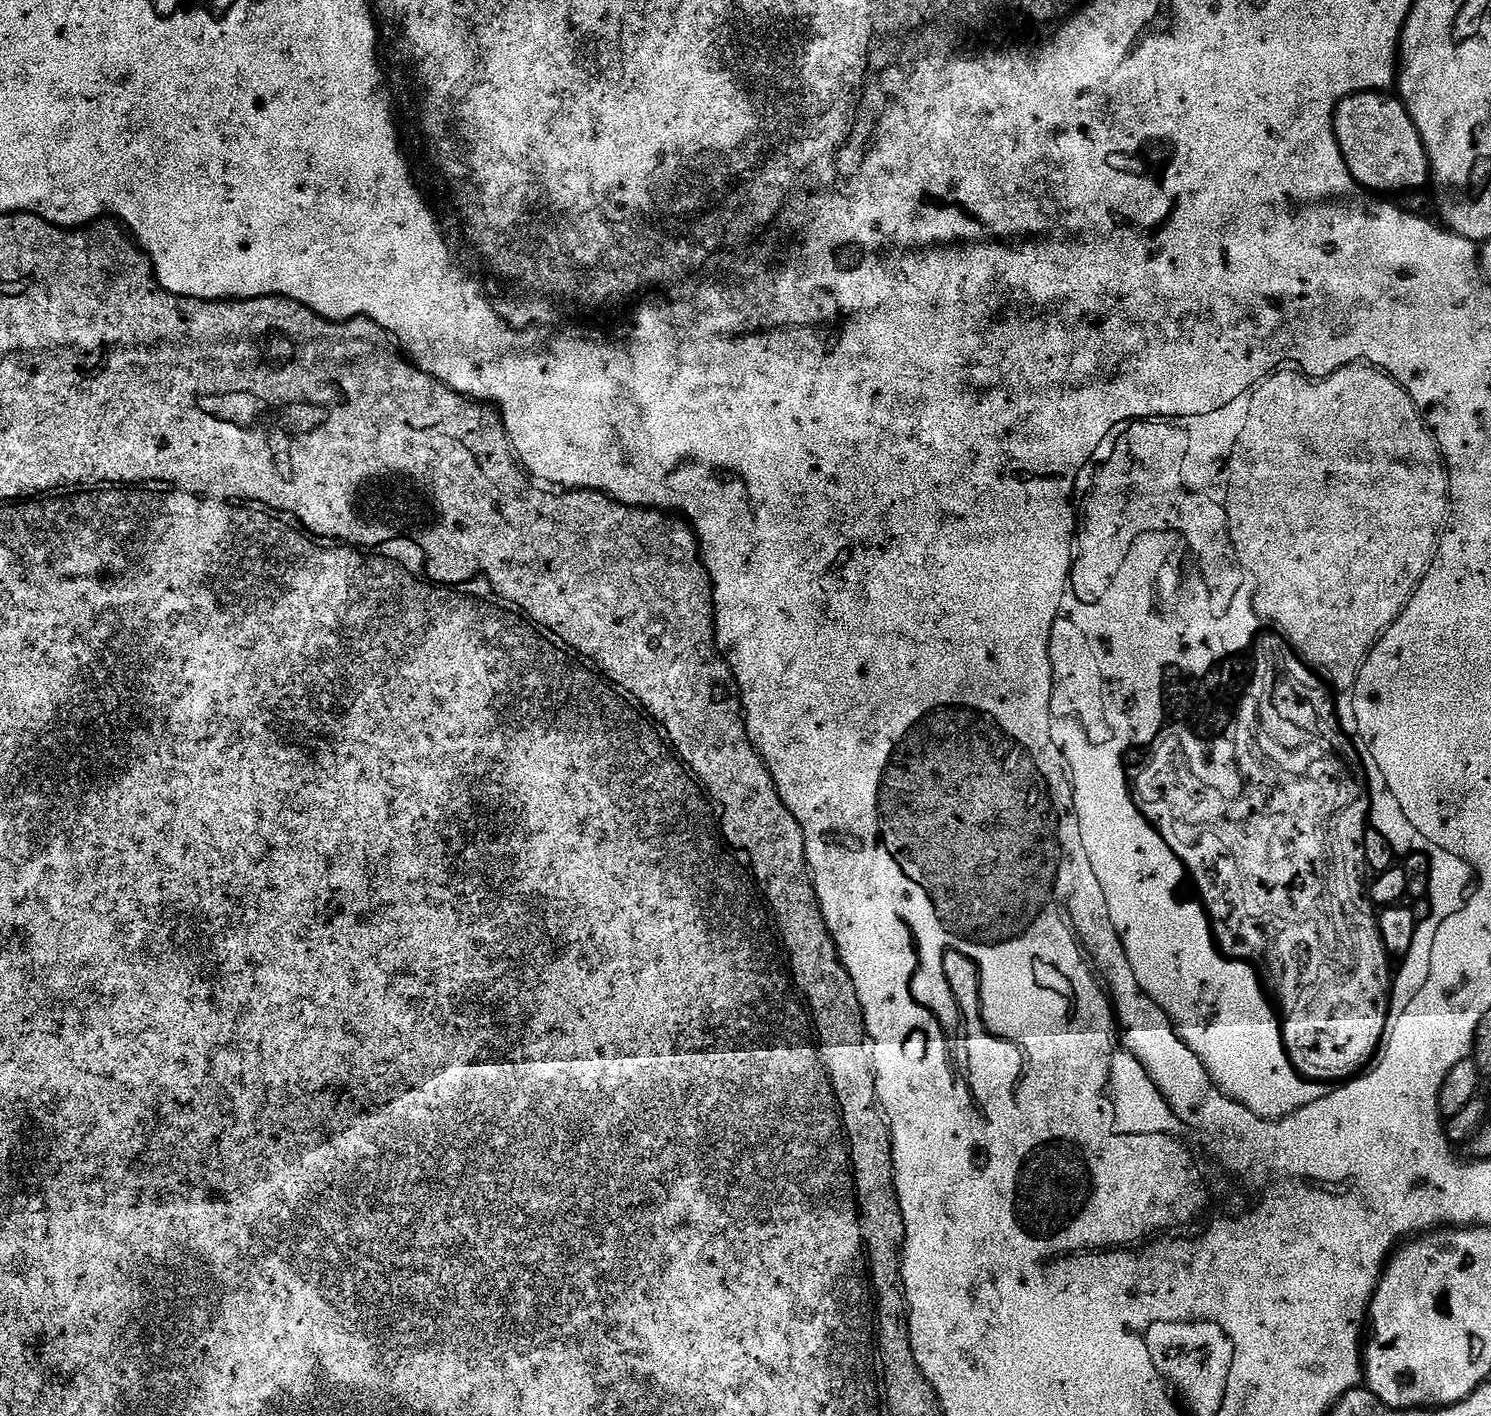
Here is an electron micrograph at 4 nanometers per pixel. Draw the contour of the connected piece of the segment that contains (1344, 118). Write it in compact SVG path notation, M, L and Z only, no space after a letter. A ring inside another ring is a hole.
M1359 92L1348 96L1336 108L1334 130L1350 174L1369 193L1416 192L1429 187L1428 151L1403 100L1395 95Z

